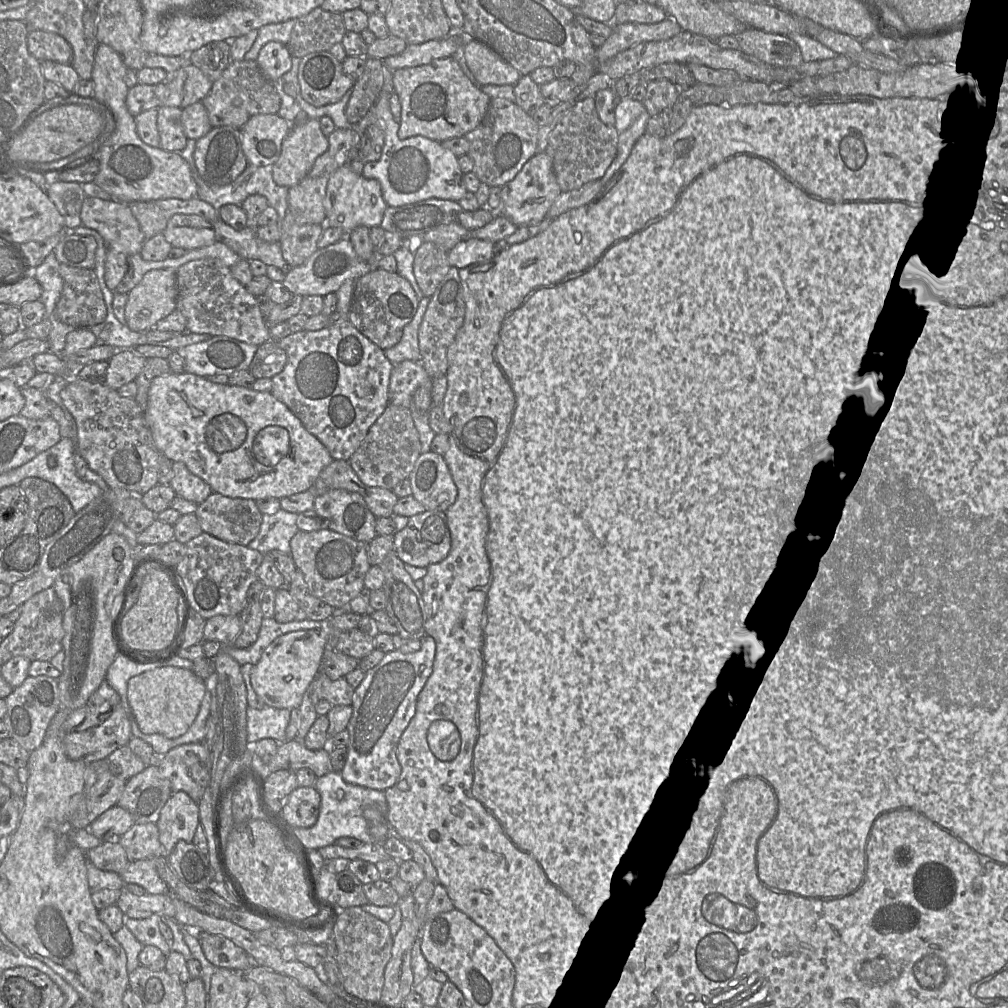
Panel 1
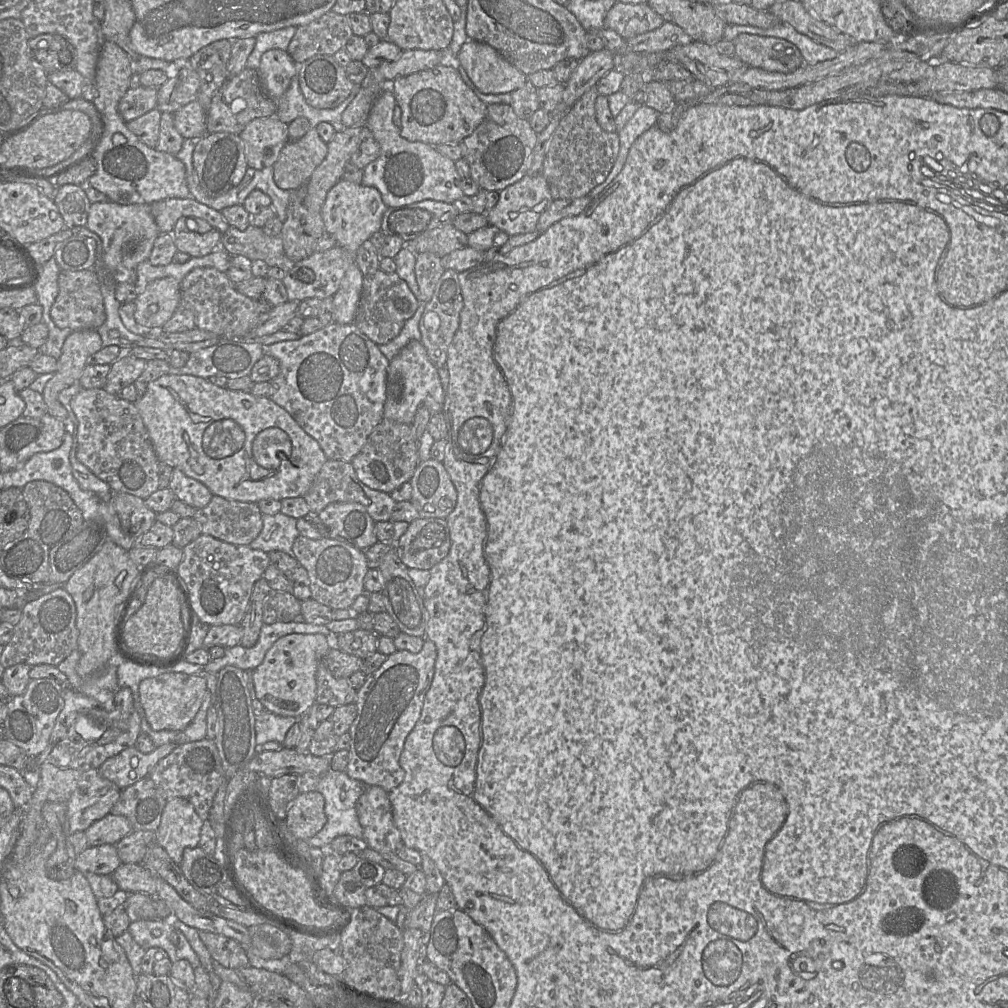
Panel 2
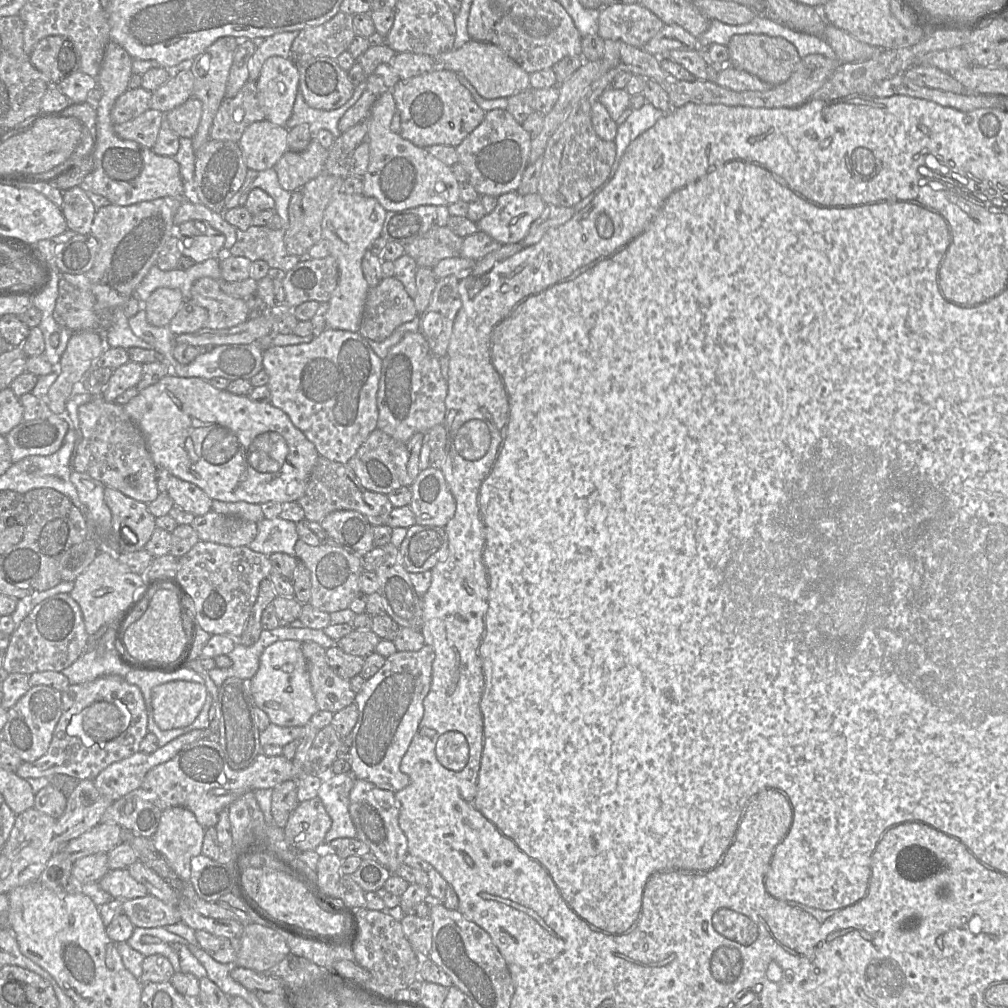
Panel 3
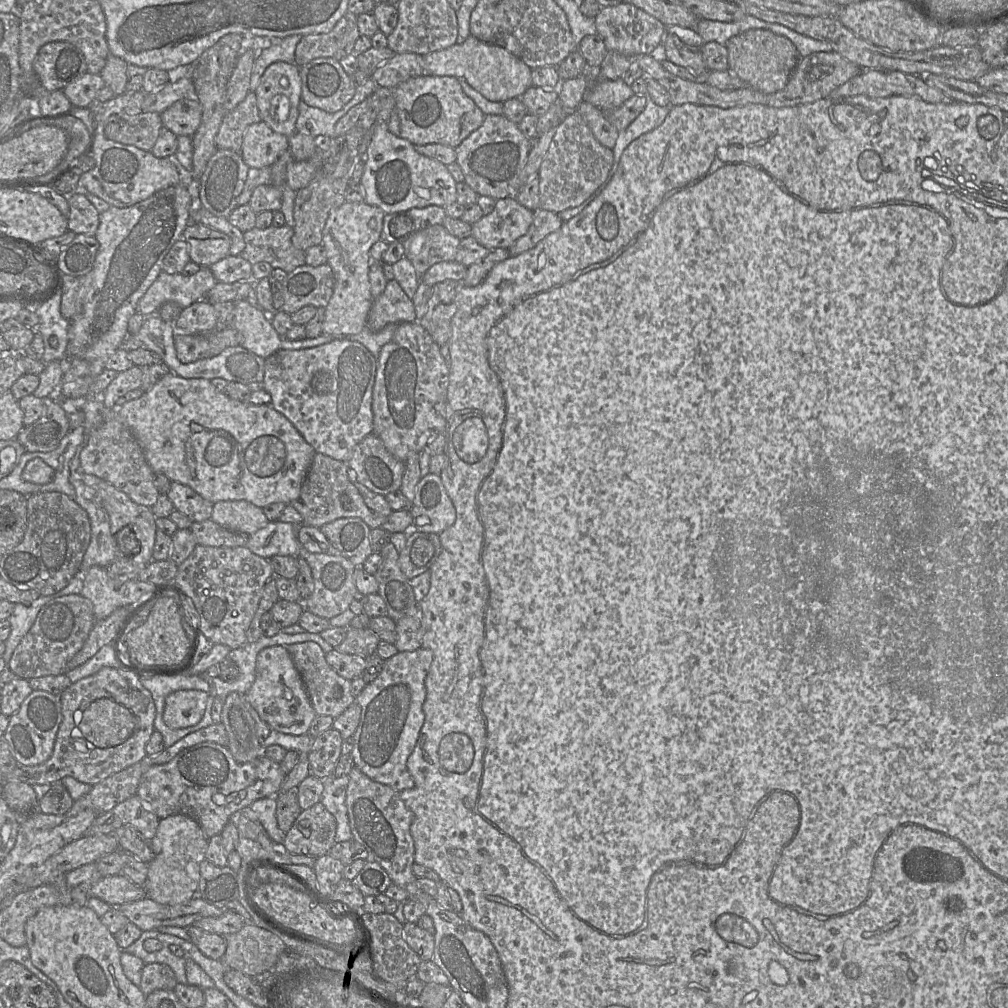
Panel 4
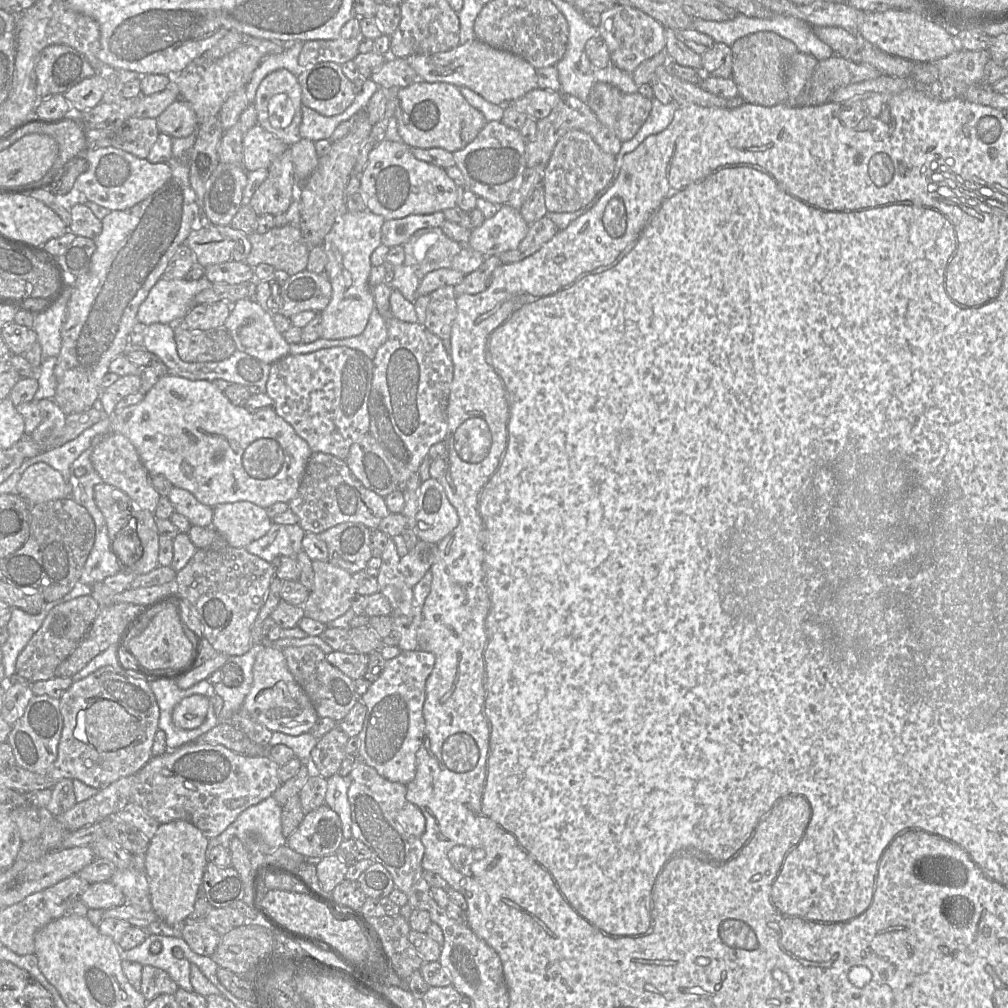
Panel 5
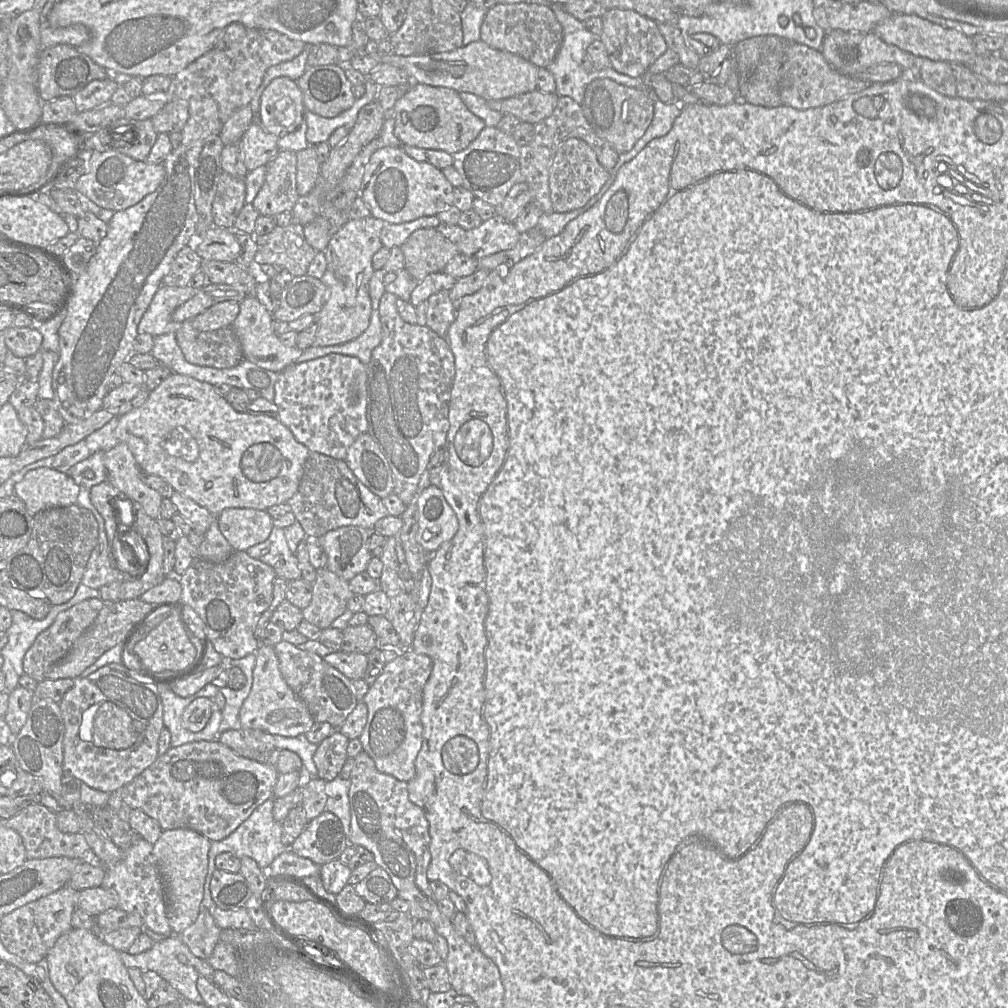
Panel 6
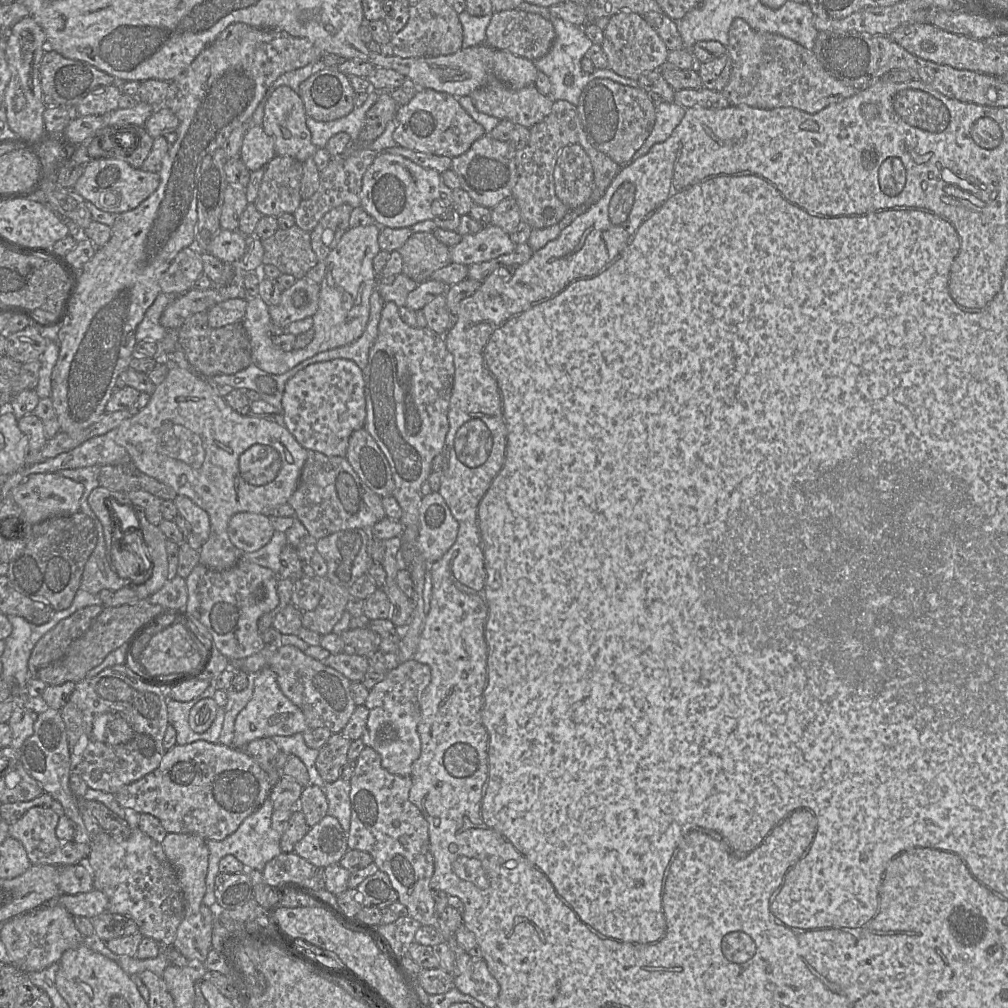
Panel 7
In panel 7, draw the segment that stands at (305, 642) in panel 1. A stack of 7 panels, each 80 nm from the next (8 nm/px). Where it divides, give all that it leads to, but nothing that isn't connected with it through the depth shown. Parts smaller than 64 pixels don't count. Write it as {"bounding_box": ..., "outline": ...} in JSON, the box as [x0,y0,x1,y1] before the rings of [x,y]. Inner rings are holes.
{"bounding_box":[233,668,307,750],"outline":[[[264,668],[254,674],[252,697],[235,721],[233,747],[244,750],[247,744],[253,740],[274,736],[292,736],[296,733],[304,733],[307,729],[303,712],[283,694],[275,673]]]}

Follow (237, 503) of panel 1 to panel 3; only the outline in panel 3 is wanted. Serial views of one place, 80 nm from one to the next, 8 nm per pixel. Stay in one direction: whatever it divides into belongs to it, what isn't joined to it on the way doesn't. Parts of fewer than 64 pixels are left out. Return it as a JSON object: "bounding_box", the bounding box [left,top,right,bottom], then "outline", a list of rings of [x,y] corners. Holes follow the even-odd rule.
{"bounding_box":[190,510,258,547],"outline":[[[210,510],[190,524],[202,541],[232,547],[248,546],[258,532],[257,523]]]}

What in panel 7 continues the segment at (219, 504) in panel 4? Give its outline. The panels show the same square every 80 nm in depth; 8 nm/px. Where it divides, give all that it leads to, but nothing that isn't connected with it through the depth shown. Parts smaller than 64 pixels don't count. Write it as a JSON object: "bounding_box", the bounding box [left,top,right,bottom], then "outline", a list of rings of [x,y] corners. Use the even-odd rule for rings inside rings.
{"bounding_box":[227,512,275,553],"outline":[[[253,512],[234,514],[227,529],[232,544],[241,553],[254,552],[265,546],[275,531],[269,517]]]}

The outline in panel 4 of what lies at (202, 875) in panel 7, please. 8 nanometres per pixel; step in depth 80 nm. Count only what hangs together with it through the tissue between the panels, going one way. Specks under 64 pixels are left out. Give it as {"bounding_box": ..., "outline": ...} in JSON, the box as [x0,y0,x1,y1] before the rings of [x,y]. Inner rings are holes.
{"bounding_box":[143,814,208,905],"outline":[[[175,814],[160,819],[156,835],[151,839],[153,860],[148,863],[148,874],[143,886],[151,900],[167,905],[189,902],[198,894],[200,863],[206,859],[208,840],[200,825],[191,817]]]}

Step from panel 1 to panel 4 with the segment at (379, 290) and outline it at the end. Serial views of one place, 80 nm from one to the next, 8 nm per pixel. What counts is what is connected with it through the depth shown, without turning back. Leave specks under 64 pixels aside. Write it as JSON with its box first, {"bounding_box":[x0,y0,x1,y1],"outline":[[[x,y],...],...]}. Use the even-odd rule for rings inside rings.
{"bounding_box":[366,279,415,332],"outline":[[[392,279],[387,282],[385,290],[374,298],[366,327],[372,332],[379,332],[391,323],[415,321],[413,300],[406,295],[400,284]]]}

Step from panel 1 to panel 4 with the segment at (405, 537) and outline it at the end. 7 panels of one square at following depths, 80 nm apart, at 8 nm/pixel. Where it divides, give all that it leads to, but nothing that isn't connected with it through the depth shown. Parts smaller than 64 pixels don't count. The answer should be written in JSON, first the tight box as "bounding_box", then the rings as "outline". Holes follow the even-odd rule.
{"bounding_box":[399,530,441,579],"outline":[[[410,530],[406,545],[399,553],[399,566],[412,579],[429,571],[441,550],[439,534]]]}

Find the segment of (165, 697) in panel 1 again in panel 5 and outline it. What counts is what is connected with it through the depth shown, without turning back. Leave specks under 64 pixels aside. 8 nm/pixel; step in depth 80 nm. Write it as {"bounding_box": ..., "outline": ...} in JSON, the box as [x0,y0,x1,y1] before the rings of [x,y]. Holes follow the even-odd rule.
{"bounding_box":[173,694,209,730],"outline":[[[199,694],[183,698],[173,710],[173,723],[185,730],[199,727],[206,719],[209,702],[208,697]]]}

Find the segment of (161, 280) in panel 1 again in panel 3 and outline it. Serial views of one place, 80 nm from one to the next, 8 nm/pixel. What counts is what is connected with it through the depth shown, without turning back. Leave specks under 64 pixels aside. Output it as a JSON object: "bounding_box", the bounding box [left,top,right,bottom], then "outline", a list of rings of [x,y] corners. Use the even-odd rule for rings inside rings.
{"bounding_box":[142,288,184,326],"outline":[[[157,288],[142,304],[146,319],[152,326],[168,326],[184,303],[181,291],[172,288]]]}

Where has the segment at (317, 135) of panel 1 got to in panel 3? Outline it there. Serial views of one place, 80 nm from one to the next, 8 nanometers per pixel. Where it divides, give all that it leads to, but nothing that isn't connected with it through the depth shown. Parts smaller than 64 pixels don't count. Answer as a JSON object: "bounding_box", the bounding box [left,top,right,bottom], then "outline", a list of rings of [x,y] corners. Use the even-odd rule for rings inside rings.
{"bounding_box":[274,137,328,192],"outline":[[[315,137],[303,151],[287,150],[274,166],[280,185],[289,192],[299,189],[324,170],[327,158],[328,150]]]}

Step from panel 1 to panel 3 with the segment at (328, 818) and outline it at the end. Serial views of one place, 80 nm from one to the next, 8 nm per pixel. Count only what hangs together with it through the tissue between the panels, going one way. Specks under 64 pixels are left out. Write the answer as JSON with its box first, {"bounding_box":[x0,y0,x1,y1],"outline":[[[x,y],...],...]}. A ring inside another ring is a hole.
{"bounding_box":[318,771,356,845],"outline":[[[328,771],[321,775],[318,796],[332,821],[324,845],[338,838],[356,837],[356,828],[349,812],[349,796],[355,779],[351,773],[333,774]]]}

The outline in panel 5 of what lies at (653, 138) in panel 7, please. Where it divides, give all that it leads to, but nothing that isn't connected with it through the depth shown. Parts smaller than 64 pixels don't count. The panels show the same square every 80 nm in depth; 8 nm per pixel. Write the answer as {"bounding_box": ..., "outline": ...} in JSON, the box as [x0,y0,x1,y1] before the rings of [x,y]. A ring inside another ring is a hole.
{"bounding_box":[612,97,678,181],"outline":[[[655,97],[651,100],[651,103],[651,112],[645,123],[631,140],[622,142],[620,151],[615,156],[616,161],[612,176],[614,181],[619,174],[624,156],[637,148],[648,136],[660,133],[665,130],[671,123],[674,117],[674,113],[678,107],[678,105],[673,102],[673,100],[671,103],[663,104]]]}

